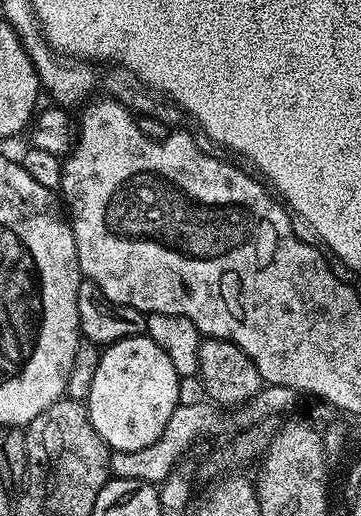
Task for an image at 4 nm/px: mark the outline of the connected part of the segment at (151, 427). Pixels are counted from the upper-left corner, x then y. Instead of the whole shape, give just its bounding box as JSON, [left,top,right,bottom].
[86,334,182,452]

